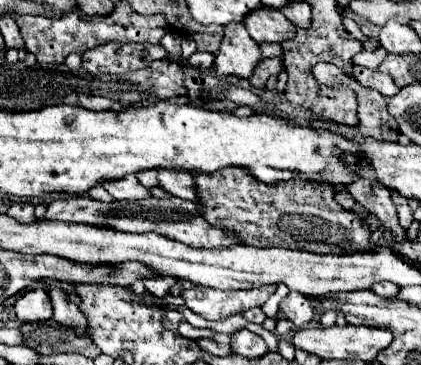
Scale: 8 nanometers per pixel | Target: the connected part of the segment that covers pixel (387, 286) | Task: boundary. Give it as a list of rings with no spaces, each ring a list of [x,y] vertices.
[[[382,281],[382,283],[376,283],[372,285],[372,291],[384,299],[396,299],[400,287],[396,287],[394,283],[388,283],[388,281]]]

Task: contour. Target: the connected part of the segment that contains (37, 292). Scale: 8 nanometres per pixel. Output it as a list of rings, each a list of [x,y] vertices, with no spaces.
[[[38,287],[38,289],[32,289],[24,295],[18,297],[16,305],[16,317],[20,321],[46,321],[46,319],[52,319],[52,305],[50,305],[50,297],[48,293]]]

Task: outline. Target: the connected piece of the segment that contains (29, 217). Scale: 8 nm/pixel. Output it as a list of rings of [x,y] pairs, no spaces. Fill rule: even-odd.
[[[12,203],[12,207],[8,209],[8,215],[20,223],[32,223],[36,219],[32,203]]]

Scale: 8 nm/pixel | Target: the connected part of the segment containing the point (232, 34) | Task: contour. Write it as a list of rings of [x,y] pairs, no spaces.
[[[228,23],[220,49],[214,57],[214,69],[218,75],[250,77],[256,63],[262,59],[258,43],[248,35],[242,23]]]

